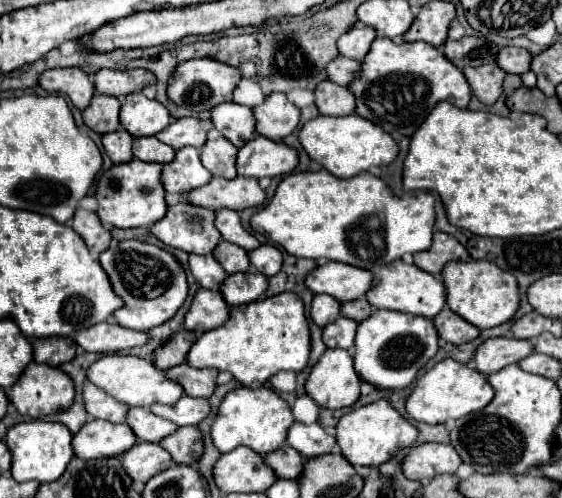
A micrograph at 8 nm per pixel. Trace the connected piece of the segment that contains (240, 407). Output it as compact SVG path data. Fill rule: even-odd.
M266 385L256 389L238 387L224 397L218 409L218 417L212 425L212 439L214 439L214 445L220 449L220 453L228 453L240 445L246 445L256 453L266 455L284 445L288 429L292 427L294 421L296 417L290 405L272 387L266 387Z

